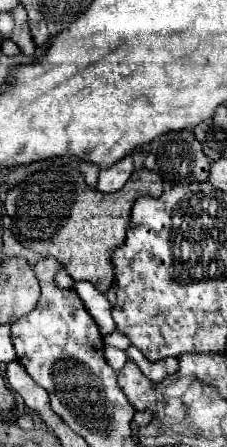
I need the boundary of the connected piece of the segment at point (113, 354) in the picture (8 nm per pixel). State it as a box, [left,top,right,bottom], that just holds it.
[106,346,126,372]

